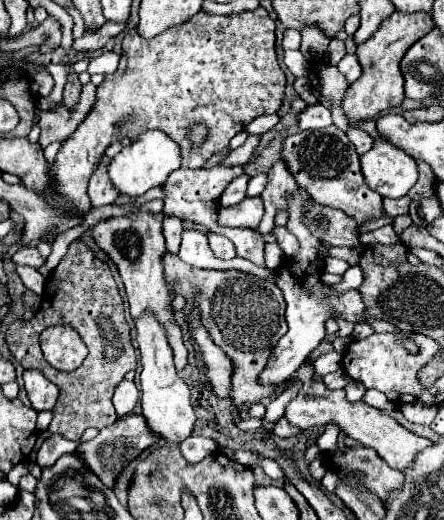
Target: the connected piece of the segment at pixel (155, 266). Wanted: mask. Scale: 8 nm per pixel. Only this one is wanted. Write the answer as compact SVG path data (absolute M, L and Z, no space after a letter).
M136 213L136 215L126 215L126 217L110 217L104 221L98 221L90 229L96 245L112 259L112 263L118 267L122 283L128 293L128 303L130 303L130 315L132 319L142 317L142 313L152 313L166 329L168 343L174 353L174 365L178 371L184 369L186 365L186 347L182 343L180 327L174 321L174 313L170 311L170 297L168 289L164 283L164 273L162 273L162 253L164 253L164 237L162 237L162 215L152 215L152 213Z

